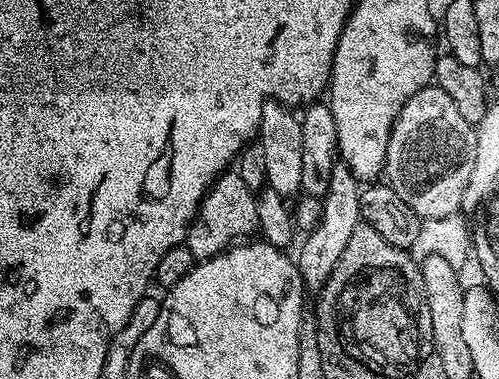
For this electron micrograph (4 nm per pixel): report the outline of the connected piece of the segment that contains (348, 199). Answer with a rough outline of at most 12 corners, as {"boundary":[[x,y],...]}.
{"boundary":[[335,163],[322,221],[296,255],[321,293],[361,221],[360,182]]}

